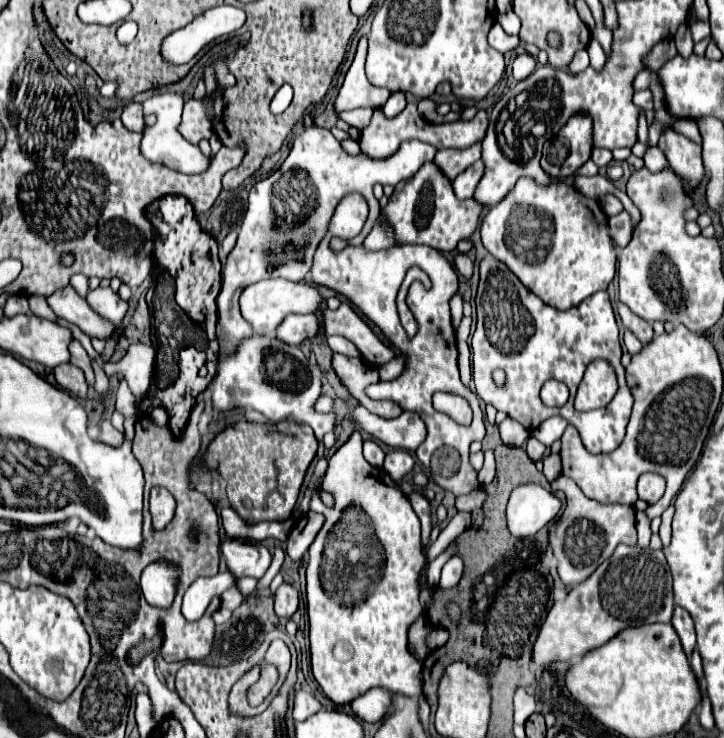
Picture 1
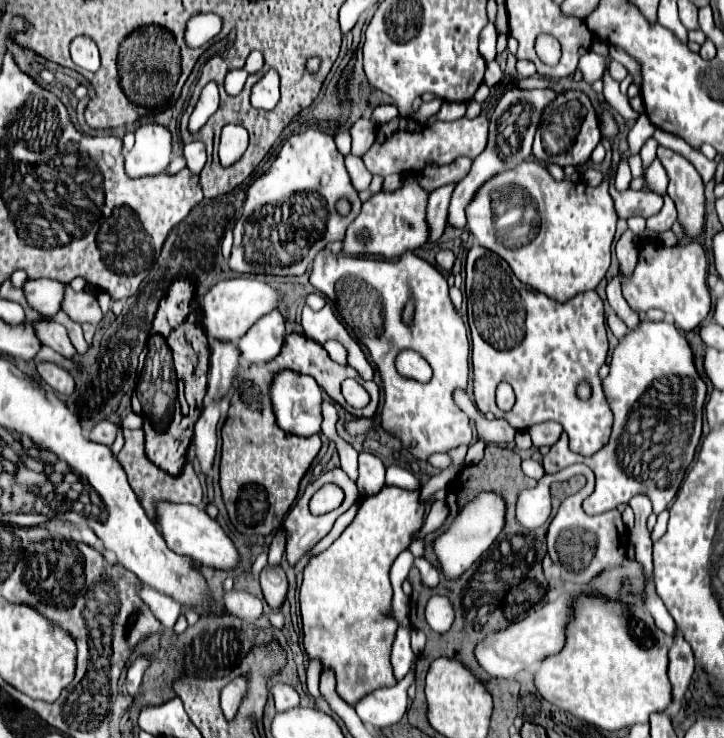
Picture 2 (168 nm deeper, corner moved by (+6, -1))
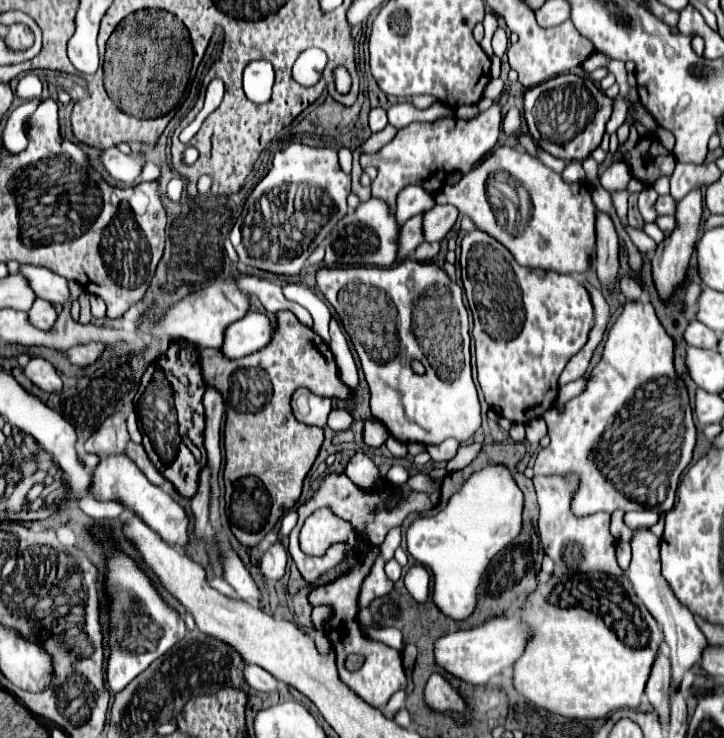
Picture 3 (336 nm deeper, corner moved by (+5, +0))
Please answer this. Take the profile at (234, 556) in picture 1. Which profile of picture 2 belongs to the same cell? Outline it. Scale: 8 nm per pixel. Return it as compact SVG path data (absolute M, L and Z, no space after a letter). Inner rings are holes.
M168 500L156 502L156 522L160 524L160 532L168 544L168 548L176 554L186 554L202 566L214 566L220 570L236 568L240 556L232 540L224 534L220 524L212 520L202 508L194 504L176 504Z

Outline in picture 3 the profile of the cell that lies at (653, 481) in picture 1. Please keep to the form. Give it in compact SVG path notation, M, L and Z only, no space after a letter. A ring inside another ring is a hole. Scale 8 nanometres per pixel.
M637 527L631 535L631 549L633 559L627 569L627 577L633 585L635 595L645 603L649 613L655 617L655 621L661 625L665 633L665 643L669 647L669 659L673 669L673 689L681 683L683 673L693 667L693 663L699 663L699 657L703 657L703 649L707 649L707 637L703 637L703 631L695 625L693 615L675 599L671 589L661 577L661 563L659 563L659 537L651 533L649 527Z

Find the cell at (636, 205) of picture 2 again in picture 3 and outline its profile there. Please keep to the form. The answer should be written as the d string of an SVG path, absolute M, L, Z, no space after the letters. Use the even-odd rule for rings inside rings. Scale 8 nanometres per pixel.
M659 197L655 201L655 211L659 215L673 215L675 213L675 201L671 197Z

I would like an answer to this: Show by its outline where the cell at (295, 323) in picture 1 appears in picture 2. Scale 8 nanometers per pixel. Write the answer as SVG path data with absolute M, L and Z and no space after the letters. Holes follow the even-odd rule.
M272 310L270 314L262 316L236 342L236 348L242 360L248 360L252 364L266 364L270 358L276 358L276 354L280 352L284 336L286 336L284 316L278 310Z

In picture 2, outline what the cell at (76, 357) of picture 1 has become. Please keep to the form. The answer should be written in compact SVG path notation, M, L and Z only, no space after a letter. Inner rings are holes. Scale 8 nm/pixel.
M40 318L40 320L32 322L32 328L34 328L34 334L38 336L38 340L42 342L42 346L50 346L52 350L62 354L64 358L72 358L76 354L70 338L66 334L66 328L62 324Z

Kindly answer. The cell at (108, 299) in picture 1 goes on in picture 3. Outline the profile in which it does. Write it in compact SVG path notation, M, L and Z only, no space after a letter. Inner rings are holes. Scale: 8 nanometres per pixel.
M21 265L21 273L27 277L31 289L37 293L37 297L47 299L53 305L65 305L69 295L67 279L59 277L57 273L51 273L49 269L43 267L33 267L33 265Z

